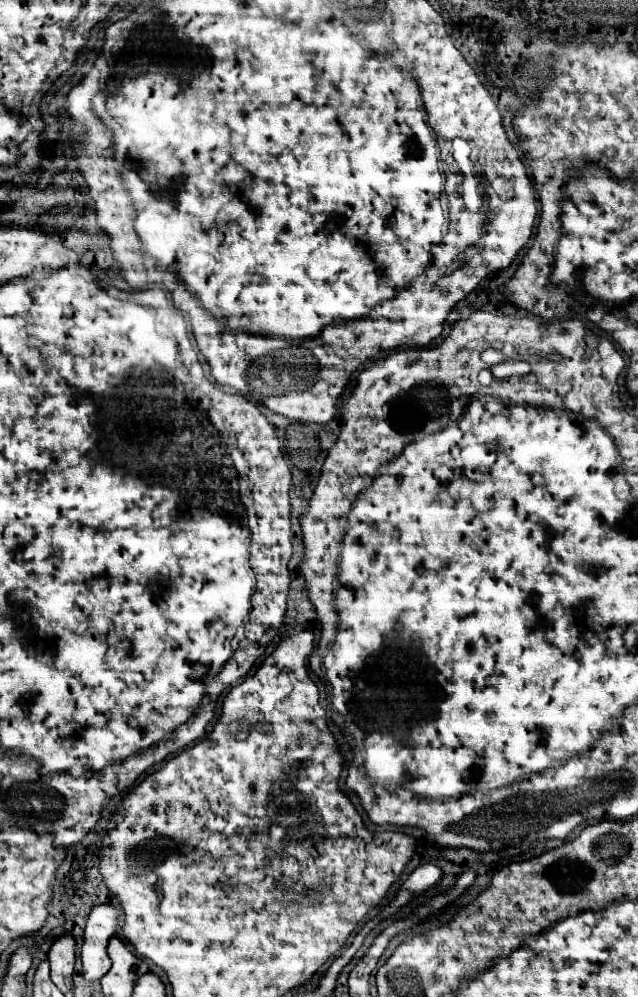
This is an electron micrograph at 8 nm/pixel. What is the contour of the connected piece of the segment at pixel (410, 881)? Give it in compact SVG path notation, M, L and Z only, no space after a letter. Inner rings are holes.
M425 862L425 864L419 864L409 874L409 878L401 884L401 890L407 890L411 894L419 894L419 892L425 892L427 888L431 888L433 884L437 884L439 878L441 878L441 870L435 864Z

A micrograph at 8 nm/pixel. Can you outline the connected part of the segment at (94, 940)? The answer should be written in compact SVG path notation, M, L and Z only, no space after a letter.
M97 904L87 916L83 946L81 946L81 962L83 976L87 980L99 980L109 970L107 958L107 942L117 930L117 910L113 904Z

